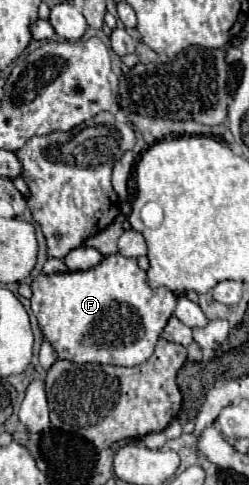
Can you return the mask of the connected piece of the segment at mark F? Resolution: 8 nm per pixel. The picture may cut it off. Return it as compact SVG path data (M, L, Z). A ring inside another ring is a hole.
M113 253L87 271L37 275L31 309L43 335L57 349L59 359L73 363L109 363L135 367L145 363L177 307L177 297L167 287L151 287L137 259Z

